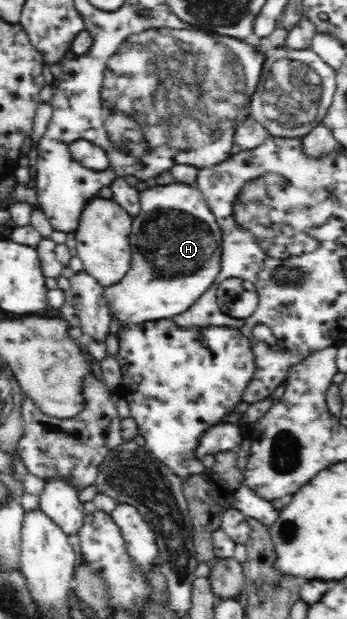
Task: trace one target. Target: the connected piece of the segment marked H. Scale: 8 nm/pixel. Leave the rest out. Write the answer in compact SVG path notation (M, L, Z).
M171 183L141 193L141 213L133 217L131 270L118 285L105 287L111 319L120 325L169 319L183 314L218 279L222 232L199 189Z

